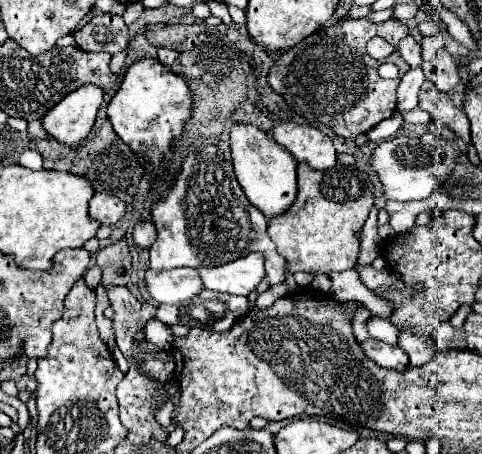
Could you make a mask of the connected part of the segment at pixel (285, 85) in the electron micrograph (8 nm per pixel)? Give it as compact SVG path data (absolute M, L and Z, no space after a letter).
M367 18L339 20L335 26L323 28L283 52L267 74L269 86L309 124L325 124L337 136L353 140L357 134L367 134L397 108L397 88L389 88L389 80L379 76L377 68L381 62L367 54L367 42L381 36L395 46L407 34L409 28L397 18L379 24L373 24Z

